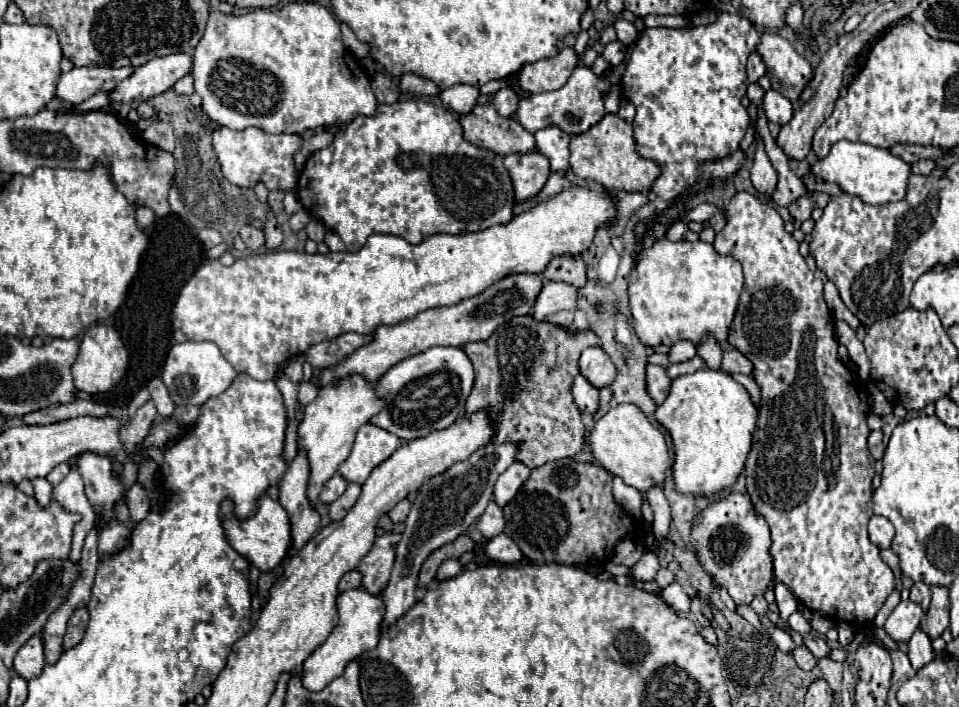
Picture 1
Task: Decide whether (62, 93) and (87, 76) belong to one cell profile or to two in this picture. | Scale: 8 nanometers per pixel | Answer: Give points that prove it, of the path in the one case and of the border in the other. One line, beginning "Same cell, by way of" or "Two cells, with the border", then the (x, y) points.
Same cell, by way of (74, 80)

